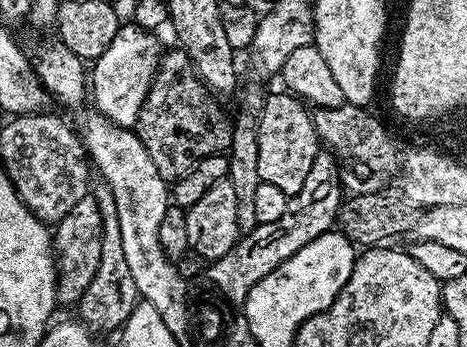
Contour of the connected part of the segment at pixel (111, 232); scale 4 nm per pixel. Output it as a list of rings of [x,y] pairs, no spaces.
[[[96,180],[93,185],[93,196],[97,203],[97,211],[103,213],[103,234],[101,235],[101,259],[97,262],[97,272],[89,282],[89,287],[77,302],[78,320],[92,330],[118,330],[129,319],[129,315],[139,304],[141,298],[137,291],[137,283],[133,283],[133,275],[129,271],[129,262],[125,260],[125,251],[121,244],[121,223],[117,220],[117,203],[113,199],[113,191],[102,181]]]

